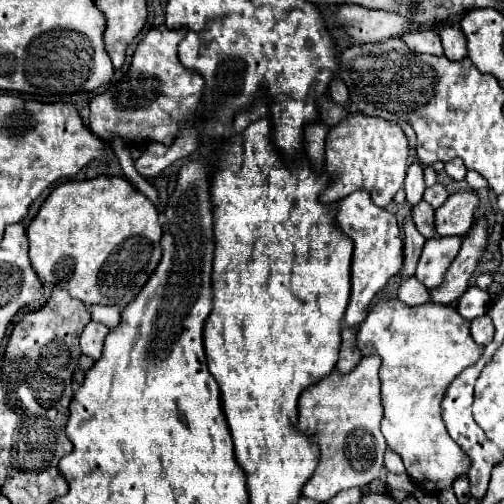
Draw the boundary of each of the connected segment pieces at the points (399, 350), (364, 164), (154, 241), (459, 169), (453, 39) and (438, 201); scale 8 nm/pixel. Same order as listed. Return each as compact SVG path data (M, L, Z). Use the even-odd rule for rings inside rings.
M393 299L375 303L357 333L357 345L363 351L363 355L375 353L381 357L381 369L379 369L381 401L383 401L381 433L387 441L387 447L399 453L399 457L405 463L407 475L415 481L415 485L429 493L441 493L443 489L451 489L455 479L467 475L467 469L471 469L469 457L449 437L441 417L441 401L443 393L447 391L447 385L451 385L451 381L459 373L463 373L483 355L483 347L473 341L469 325L471 323L449 305L429 301L419 307L409 307L399 299Z
M351 113L327 135L325 171L331 179L331 185L321 193L319 201L327 205L347 197L353 191L367 191L375 205L379 207L389 205L395 193L403 187L407 157L409 157L407 137L399 129L399 125L383 121L381 117Z
M95 177L95 179L85 179L85 181L65 181L65 183L59 183L57 187L53 187L53 191L49 193L49 197L43 201L43 205L39 207L39 213L37 217L29 223L27 227L27 239L29 239L29 259L31 259L31 265L35 269L35 273L49 285L53 287L61 287L65 291L69 291L71 297L87 303L87 305L93 305L93 303L99 303L99 305L119 305L119 307L127 307L133 297L141 291L141 287L147 283L149 275L153 273L155 265L159 263L161 259L161 247L159 247L159 241L161 241L161 235L163 235L163 229L159 225L159 213L155 209L155 205L141 193L137 191L137 187L133 187L129 181L125 181L123 177Z
M451 159L451 161L445 163L445 173L451 179L455 179L455 181L463 181L465 179L465 173L467 173L467 167L459 159Z
M455 25L441 27L439 37L441 37L447 59L451 59L451 61L463 61L465 59L467 39L465 39L465 33L459 27L455 27Z
M435 183L433 187L427 187L425 189L425 195L423 195L423 199L431 205L431 207L439 207L439 205L443 205L445 203L445 199L449 197L449 193L447 193L447 189L441 185L441 183Z

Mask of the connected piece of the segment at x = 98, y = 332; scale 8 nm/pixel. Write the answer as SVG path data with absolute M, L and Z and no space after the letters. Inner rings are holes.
M89 321L81 333L81 351L93 359L99 359L103 351L103 339L107 337L107 333L109 333L109 327Z

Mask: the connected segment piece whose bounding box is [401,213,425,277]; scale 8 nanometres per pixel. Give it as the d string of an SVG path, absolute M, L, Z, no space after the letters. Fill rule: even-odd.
M411 213L403 219L403 231L405 231L405 265L401 269L401 277L411 277L415 273L421 249L425 245L425 237L417 231Z

